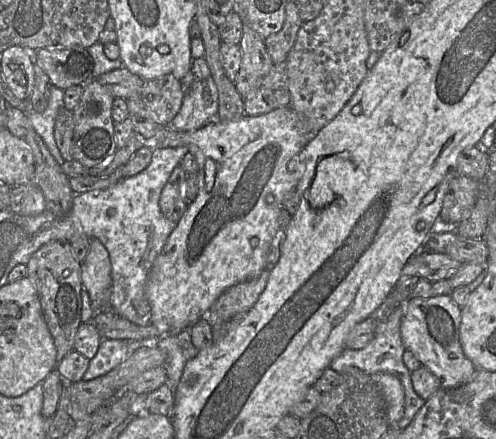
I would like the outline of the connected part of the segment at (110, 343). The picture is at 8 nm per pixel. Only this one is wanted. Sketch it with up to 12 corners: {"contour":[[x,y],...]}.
{"contour":[[104,337],[83,380],[107,374],[140,346],[136,340]]}

